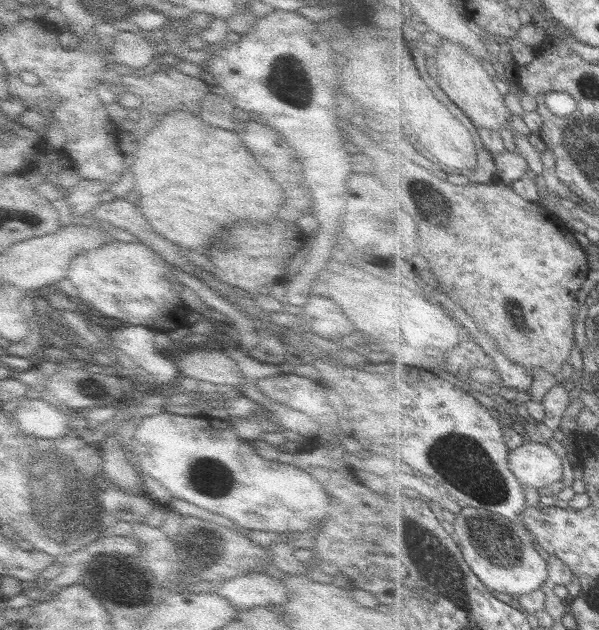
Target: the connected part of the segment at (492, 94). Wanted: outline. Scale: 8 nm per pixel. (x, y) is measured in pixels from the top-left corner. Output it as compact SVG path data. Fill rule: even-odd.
M449 40L444 43L442 52L443 54L436 56L433 69L448 97L470 116L480 130L488 129L500 133L503 128L510 129L514 120L513 113L506 106L504 94L498 90L483 62L475 58L465 46Z

